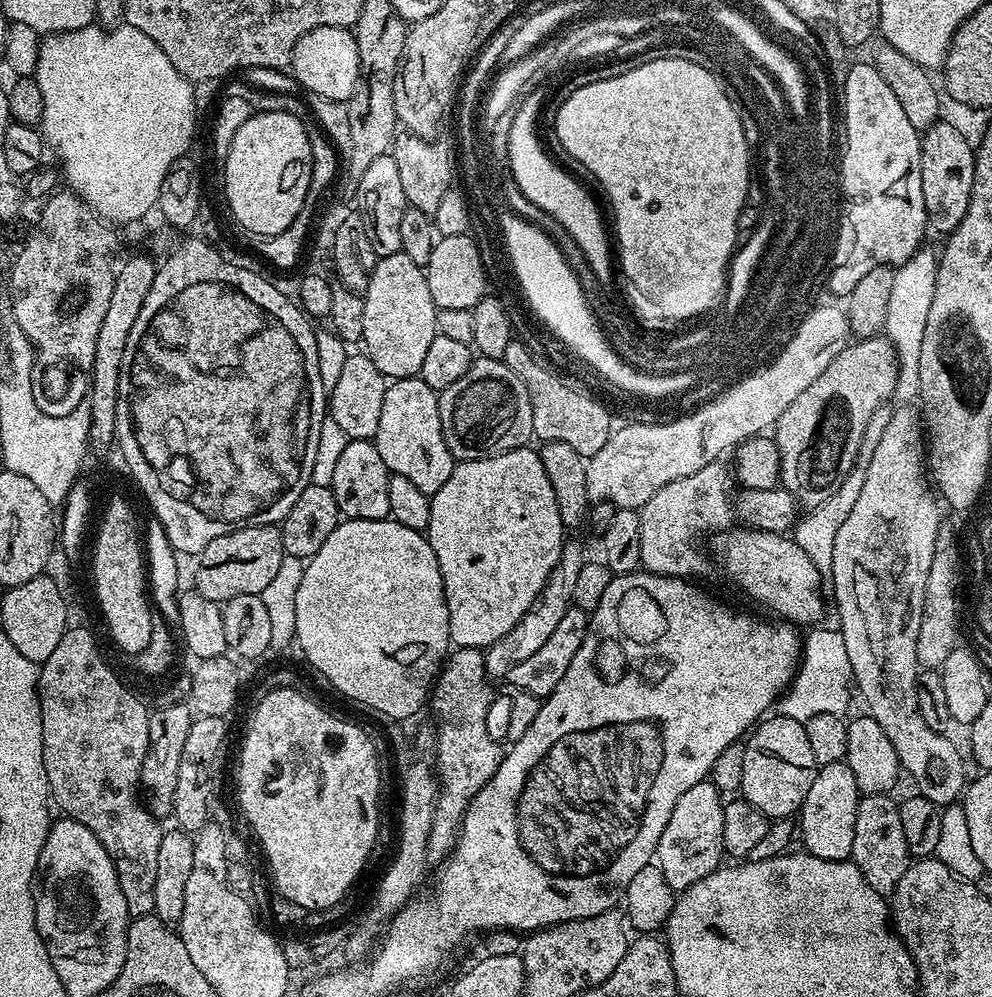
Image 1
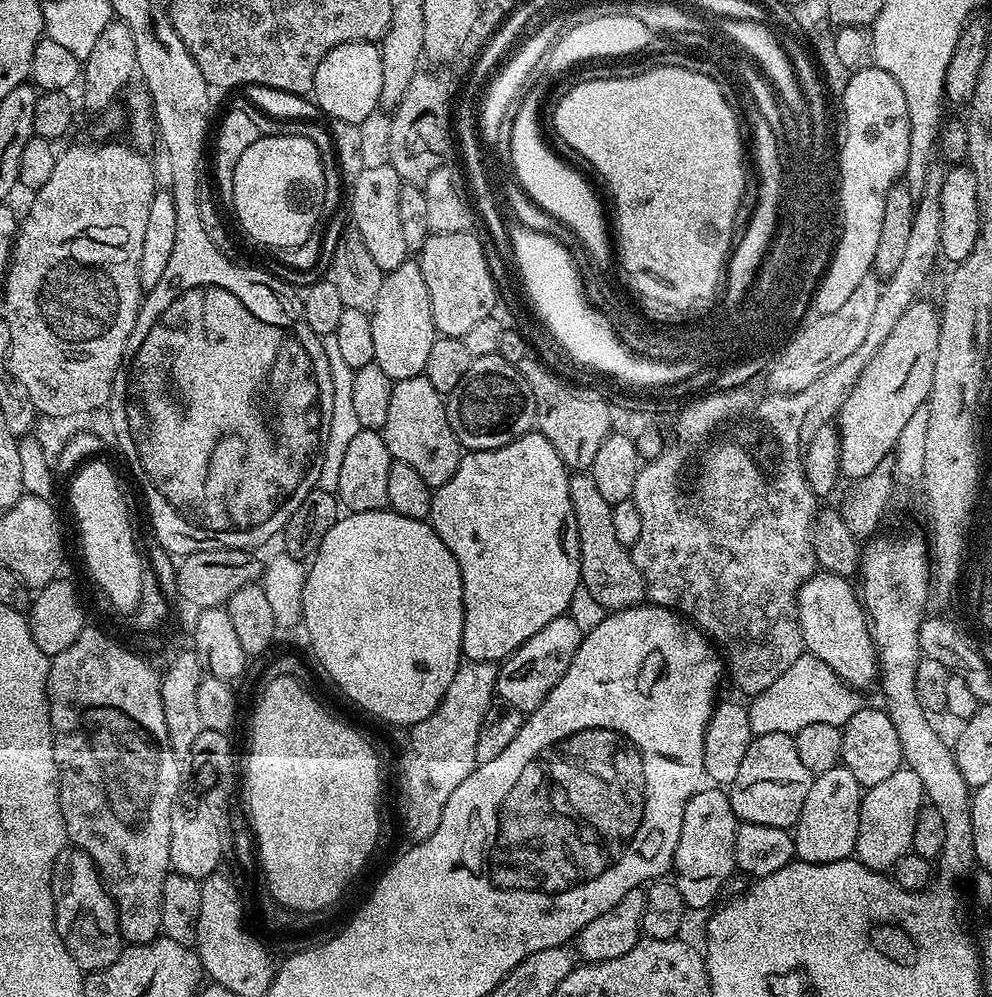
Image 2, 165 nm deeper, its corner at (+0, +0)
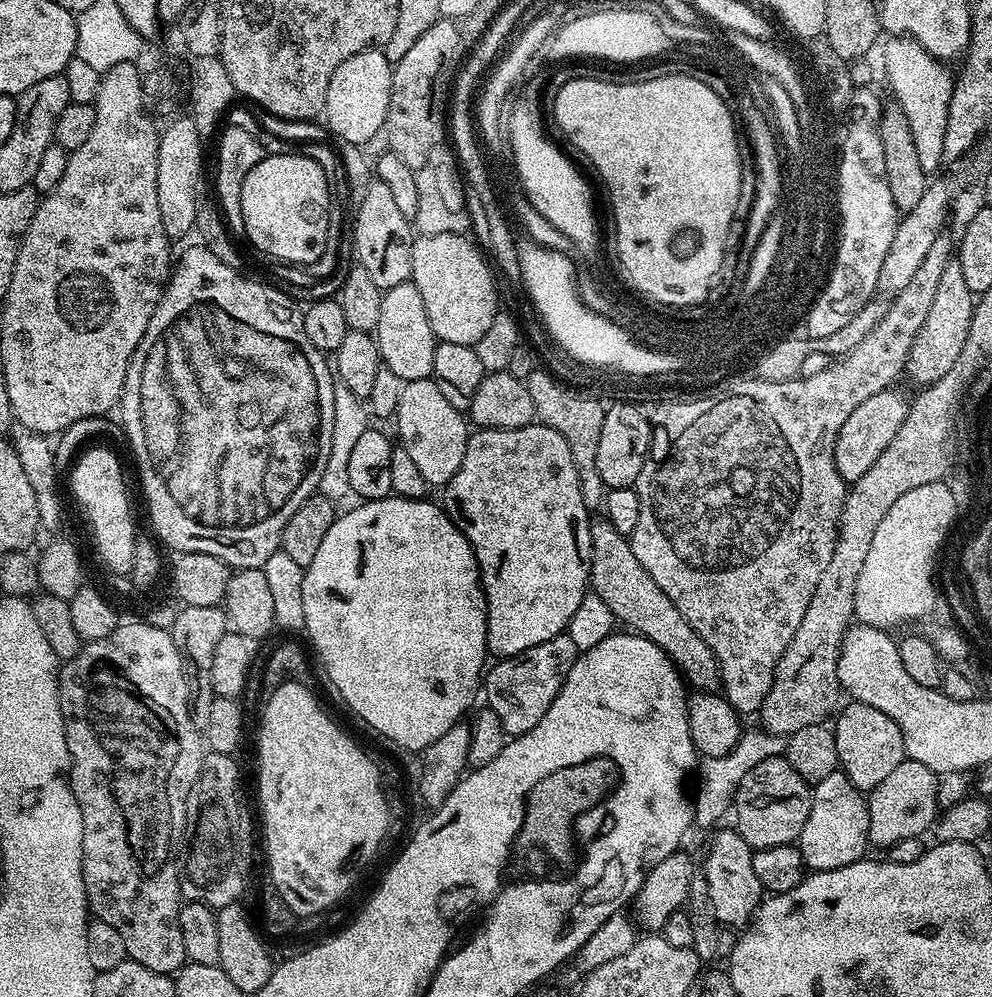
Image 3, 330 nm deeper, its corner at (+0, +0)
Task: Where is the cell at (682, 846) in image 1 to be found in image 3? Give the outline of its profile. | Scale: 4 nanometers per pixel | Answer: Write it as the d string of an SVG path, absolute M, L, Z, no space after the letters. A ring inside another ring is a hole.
M729 830L720 832L713 838L712 845L704 856L704 884L708 887L708 904L712 907L711 915L721 925L729 924L736 929L747 925L762 903L765 890L754 874L753 851L739 832Z

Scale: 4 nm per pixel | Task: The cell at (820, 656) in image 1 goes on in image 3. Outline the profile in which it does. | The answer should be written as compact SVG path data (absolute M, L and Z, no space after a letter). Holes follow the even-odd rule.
M762 728L757 730L745 729L740 736L736 748L728 755L718 758L703 756L699 759L694 772L696 786L692 789L693 823L695 827L712 827L733 805L738 785L758 763L768 757L781 756L787 751L787 739L782 736L772 735Z

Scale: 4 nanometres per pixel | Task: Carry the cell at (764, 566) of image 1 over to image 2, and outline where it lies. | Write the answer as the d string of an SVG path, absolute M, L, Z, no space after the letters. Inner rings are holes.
M817 571L807 580L796 595L796 613L802 630L805 649L826 662L838 678L849 688L863 690L877 683L878 661L876 647L868 633L868 618L860 603L857 589L834 572Z

